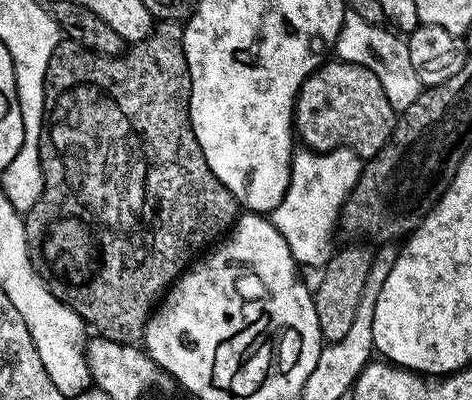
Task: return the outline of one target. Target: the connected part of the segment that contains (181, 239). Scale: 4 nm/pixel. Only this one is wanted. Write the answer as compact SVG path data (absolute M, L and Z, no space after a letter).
M178 20L158 21L150 36L130 45L118 56L102 56L77 42L60 39L59 45L53 50L53 58L49 58L45 74L45 110L47 115L43 122L43 137L39 139L43 193L37 206L25 213L25 234L31 261L47 289L65 306L73 309L83 319L84 325L92 329L95 327L99 331L96 333L104 340L138 345L147 329L147 321L167 289L187 271L194 261L191 259L206 244L214 245L236 223L241 212L235 195L220 182L213 170L209 170L209 162L205 162L205 154L191 129L191 75L183 49L183 24Z

